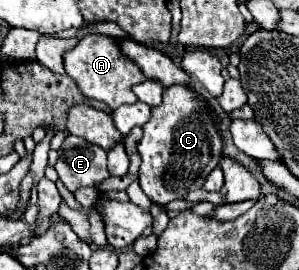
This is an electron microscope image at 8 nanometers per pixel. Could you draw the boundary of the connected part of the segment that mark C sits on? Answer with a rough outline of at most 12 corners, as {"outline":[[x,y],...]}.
{"outline":[[190,85],[166,87],[142,129],[140,185],[158,205],[222,159]]}

